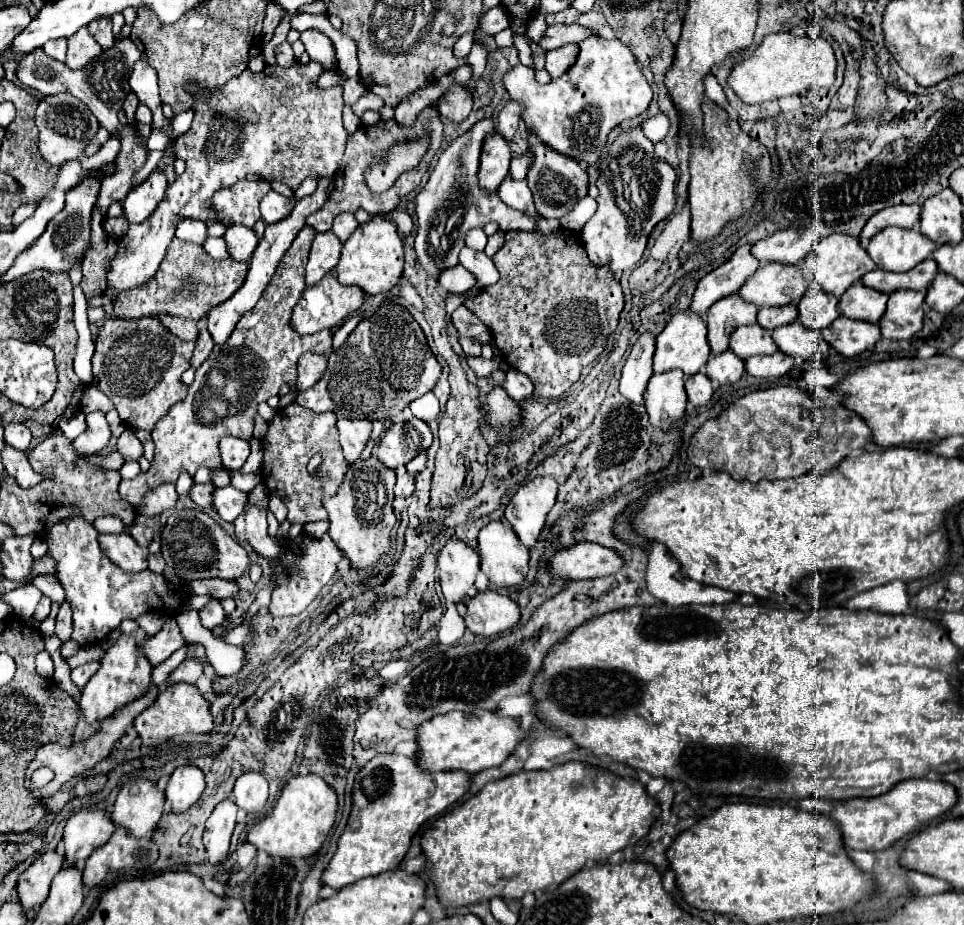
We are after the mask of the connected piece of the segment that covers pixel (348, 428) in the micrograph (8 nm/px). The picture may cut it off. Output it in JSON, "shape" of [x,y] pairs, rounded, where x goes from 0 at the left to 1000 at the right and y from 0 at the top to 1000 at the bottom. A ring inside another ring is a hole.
{"shape":[[[353,452],[351,467],[353,467],[353,480],[357,486],[357,493],[359,493],[361,502],[365,502],[376,493],[376,486],[380,484],[380,478],[384,476],[386,456]]]}

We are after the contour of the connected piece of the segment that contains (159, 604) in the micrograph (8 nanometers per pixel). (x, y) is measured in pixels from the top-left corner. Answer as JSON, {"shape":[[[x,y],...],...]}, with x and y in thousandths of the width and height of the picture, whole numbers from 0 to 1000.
{"shape":[[[75,558],[58,564],[48,575],[50,601],[58,605],[58,627],[68,640],[68,649],[75,655],[77,683],[75,692],[83,698],[102,696],[110,685],[120,681],[127,670],[141,670],[156,659],[172,659],[172,651],[189,651],[197,644],[193,629],[176,631],[170,621],[147,616],[145,621],[129,621],[120,610],[108,603],[102,590],[102,573],[85,558]]]}

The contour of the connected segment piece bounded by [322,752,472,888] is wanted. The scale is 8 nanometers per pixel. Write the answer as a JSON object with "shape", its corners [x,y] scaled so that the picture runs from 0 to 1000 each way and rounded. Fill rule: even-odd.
{"shape":[[[390,815],[371,837],[367,845],[367,874],[359,897],[351,908],[351,919],[338,936],[334,954],[338,958],[357,960],[380,947],[409,941],[419,930],[429,902],[446,884],[456,882],[473,869],[488,852],[490,839],[481,832],[446,835],[434,826],[432,817]]]}

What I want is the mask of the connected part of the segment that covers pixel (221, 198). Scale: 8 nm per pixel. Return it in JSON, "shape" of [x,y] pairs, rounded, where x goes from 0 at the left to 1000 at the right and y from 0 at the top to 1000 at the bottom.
{"shape":[[[276,195],[245,197],[245,201],[241,203],[226,205],[224,214],[220,214],[220,223],[228,227],[232,240],[263,246],[263,242],[270,238],[270,216],[280,205],[280,197]]]}

